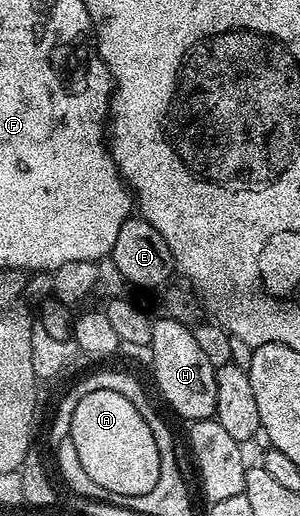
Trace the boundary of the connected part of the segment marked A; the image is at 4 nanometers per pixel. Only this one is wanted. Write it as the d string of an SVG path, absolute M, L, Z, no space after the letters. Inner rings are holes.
M100 391L100 395L88 395L84 403L80 403L80 411L74 411L76 419L76 447L80 447L80 459L84 459L84 467L88 467L88 475L96 479L96 483L104 483L104 487L112 487L112 491L148 491L156 480L156 471L161 467L160 452L157 442L148 434L148 427L140 423L137 410L128 407L124 399L116 399L116 395L108 395L108 391Z

